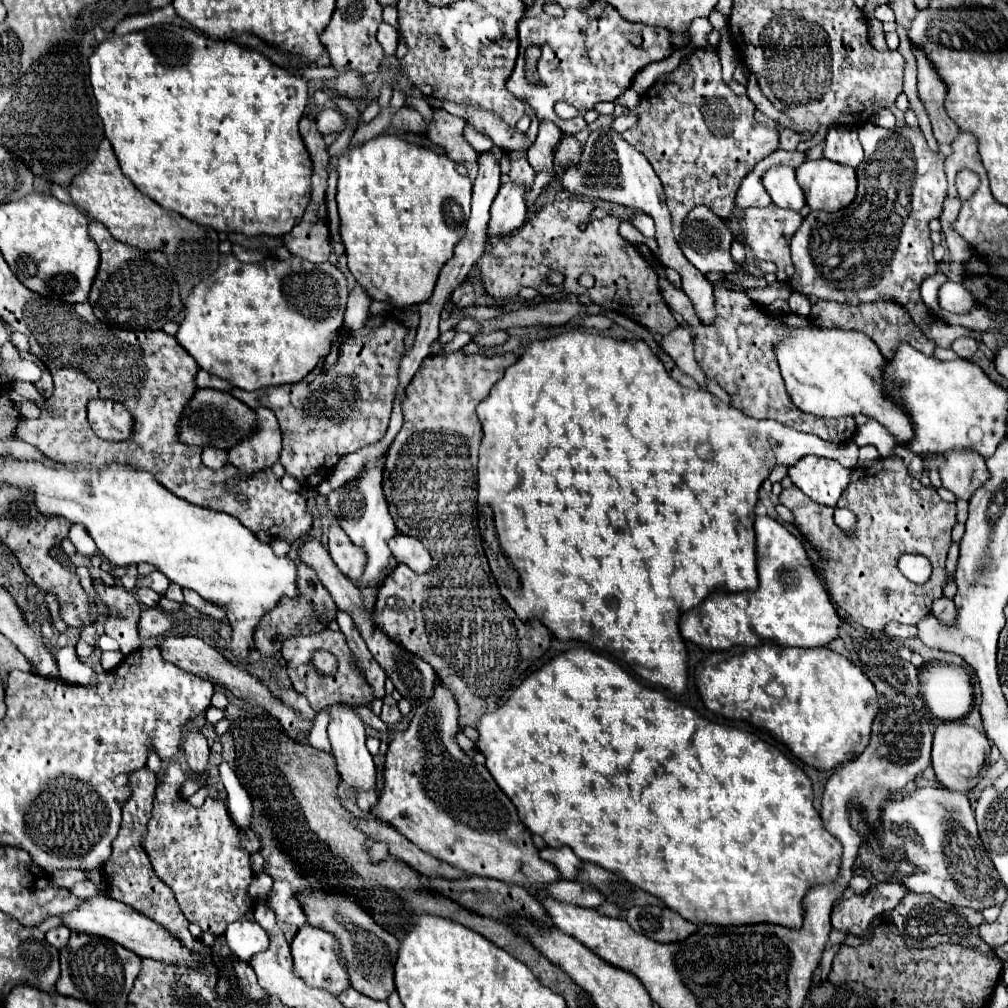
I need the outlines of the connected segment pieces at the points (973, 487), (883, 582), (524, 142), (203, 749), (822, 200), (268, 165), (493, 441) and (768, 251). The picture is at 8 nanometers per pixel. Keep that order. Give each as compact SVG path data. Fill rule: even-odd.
M950 450L942 454L942 460L944 460L944 464L940 466L942 486L952 490L958 498L970 500L970 496L978 490L978 486L982 486L988 480L988 468L984 464L984 458L974 450Z
M888 454L888 458L880 456L872 466L858 468L858 478L852 478L834 508L816 504L796 486L782 490L780 504L794 514L796 528L806 542L814 550L824 552L820 558L820 574L832 600L864 628L884 630L892 620L918 624L930 614L932 600L940 598L942 588L954 580L944 568L944 562L952 542L950 530L956 524L956 504L944 502L936 488L922 486L920 480L912 478L898 454ZM836 508L848 508L858 516L854 538L846 538L834 524ZM906 552L922 554L930 560L932 576L926 584L914 584L898 570L898 558Z
M464 104L464 106L470 110L470 116L466 118L466 122L478 132L482 132L484 136L488 136L494 142L494 146L502 148L504 152L528 150L532 146L526 132L520 132L516 126L512 128L500 116L492 114L490 110L484 110L476 104Z
M190 728L184 736L184 744L182 750L186 754L186 762L190 764L190 768L198 774L202 774L206 770L208 764L208 754L210 748L206 744L206 736L198 730L198 728Z
M806 160L796 168L798 184L812 210L838 212L856 198L856 170L832 160Z
M160 24L160 28L150 28L150 36L146 30L130 32L126 36L110 36L104 42L98 44L94 54L90 56L90 82L96 96L96 108L98 116L104 124L104 134L110 140L114 154L118 158L120 170L126 178L134 182L136 188L140 188L142 194L150 196L154 202L158 202L166 210L174 210L182 214L184 218L212 226L214 230L222 232L242 232L246 236L284 236L292 230L296 222L300 222L308 198L310 198L310 174L312 174L312 162L308 158L306 146L298 134L298 122L304 114L306 102L308 102L308 86L304 78L296 78L294 74L286 74L286 70L278 66L270 66L268 58L264 54L234 44L230 40L214 40L206 38L194 28L182 28L176 24Z
M576 328L572 332L564 332L560 336L552 336L552 338L546 338L546 340L536 340L536 342L530 342L522 356L506 368L506 374L502 380L498 380L492 390L490 390L490 396L486 400L482 400L478 406L476 406L476 414L480 418L480 424L484 428L484 438L482 438L482 444L480 444L480 458L478 458L478 506L490 506L492 512L494 512L494 528L496 528L496 534L498 534L498 542L502 546L502 552L506 554L506 562L496 562L498 568L490 568L496 582L498 582L498 588L502 592L502 596L506 598L506 602L514 608L514 612L522 618L522 620L528 620L532 616L536 616L558 640L580 640L580 642L586 642L590 644L592 648L598 648L598 650L604 650L608 652L612 658L620 660L620 662L626 662L628 666L634 668L634 672L652 682L652 684L658 684L658 686L664 686L668 688L670 692L674 694L682 694L686 690L686 646L684 646L684 640L680 638L680 632L678 632L678 618L682 612L698 606L712 590L716 588L726 588L728 592L742 592L742 590L756 590L758 586L758 574L756 574L756 540L754 540L754 506L758 502L758 488L760 484L770 476L772 468L776 464L788 464L788 466L794 466L800 458L804 458L806 454L814 454L814 456L822 456L822 458L832 458L832 460L838 460L842 466L850 466L854 468L856 466L856 458L858 458L858 446L856 442L828 442L828 440L822 440L814 434L806 434L806 432L798 432L794 428L788 428L780 422L772 422L772 420L756 420L752 416L746 416L744 412L728 406L728 404L722 404L720 398L716 398L714 394L710 394L708 390L690 390L682 384L678 384L664 368L664 364L652 354L652 350L648 348L648 344L644 340L614 340L610 336L600 336L600 334L592 334L584 328ZM702 444L708 444L710 450L712 450L712 458L710 460L702 460L700 454L702 454Z
M774 204L764 208L748 208L744 216L738 220L740 226L740 242L752 250L758 260L770 260L776 264L776 278L780 284L788 284L794 276L794 262L790 258L790 238L802 224L802 214L794 210L784 210Z

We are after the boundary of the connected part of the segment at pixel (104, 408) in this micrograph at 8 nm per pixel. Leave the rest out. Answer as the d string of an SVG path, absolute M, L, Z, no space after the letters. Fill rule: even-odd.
M96 398L88 402L88 422L104 440L126 440L132 432L132 418L128 416L128 410L112 400Z

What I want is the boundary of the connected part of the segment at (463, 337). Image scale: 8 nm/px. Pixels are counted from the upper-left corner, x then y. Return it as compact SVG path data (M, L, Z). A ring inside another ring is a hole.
M458 332L451 342L442 345L442 348L437 355L444 356L451 352L461 350L471 340L472 337L469 333Z

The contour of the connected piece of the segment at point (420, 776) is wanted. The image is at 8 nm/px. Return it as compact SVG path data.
M438 680L434 694L416 708L410 726L404 732L398 732L388 746L384 762L384 788L372 808L372 814L382 822L394 826L422 852L432 854L434 858L440 858L442 862L448 862L450 866L460 868L470 876L486 876L526 888L560 880L558 870L538 856L532 834L520 822L514 804L506 798L504 792L500 792L486 766L478 764L478 768L474 768L472 758L458 748L458 730L460 726L456 698L450 688L446 688Z

